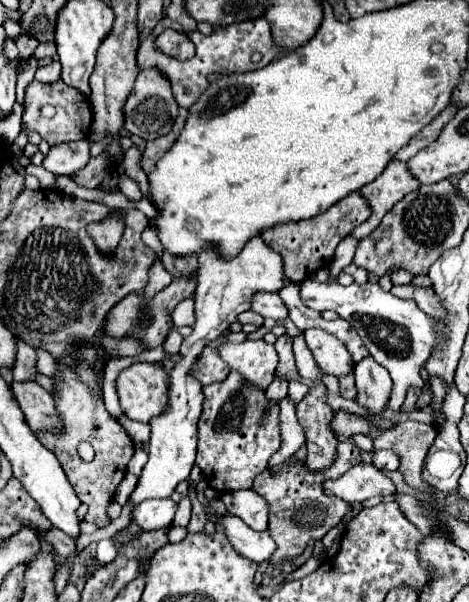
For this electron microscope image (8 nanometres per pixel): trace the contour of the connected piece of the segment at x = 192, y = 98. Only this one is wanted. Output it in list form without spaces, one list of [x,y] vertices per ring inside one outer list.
[[[264,16],[256,18],[256,20],[244,20],[244,22],[238,22],[238,24],[216,28],[210,36],[204,36],[198,30],[196,32],[188,32],[188,38],[196,46],[196,56],[192,60],[186,60],[186,62],[180,62],[180,60],[164,54],[164,52],[160,52],[156,48],[156,38],[166,28],[182,32],[182,26],[178,22],[172,22],[170,18],[162,18],[156,24],[154,32],[140,44],[140,48],[138,48],[138,66],[142,70],[150,68],[150,66],[160,68],[172,82],[172,90],[174,90],[176,102],[180,106],[184,106],[184,108],[190,108],[200,98],[200,94],[204,94],[208,90],[208,86],[210,86],[208,76],[210,74],[232,76],[232,74],[244,74],[244,72],[260,70],[260,68],[264,68],[266,64],[270,64],[278,56],[278,48],[272,44],[272,36],[270,36],[270,24],[268,24],[268,20]]]

